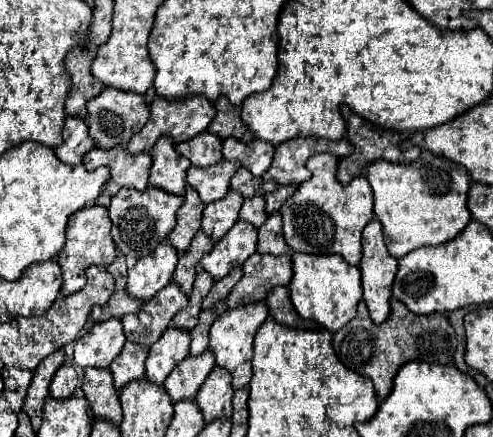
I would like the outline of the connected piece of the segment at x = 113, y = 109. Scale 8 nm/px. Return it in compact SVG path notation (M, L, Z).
M105 87L97 97L89 99L85 121L89 125L89 133L95 139L97 147L113 149L117 145L125 145L145 125L147 117L149 117L149 107L145 105L143 95Z

